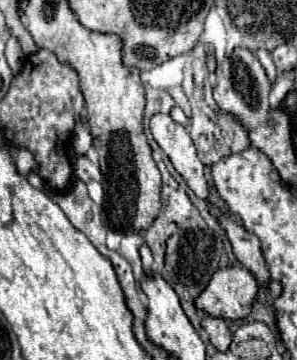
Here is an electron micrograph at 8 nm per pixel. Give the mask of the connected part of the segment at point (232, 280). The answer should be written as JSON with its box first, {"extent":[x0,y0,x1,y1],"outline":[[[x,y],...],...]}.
{"extent":[194,265,258,321],"outline":[[[232,265],[212,275],[208,287],[196,297],[194,305],[210,317],[242,321],[250,313],[256,291],[258,285],[250,271],[242,265]]]}

